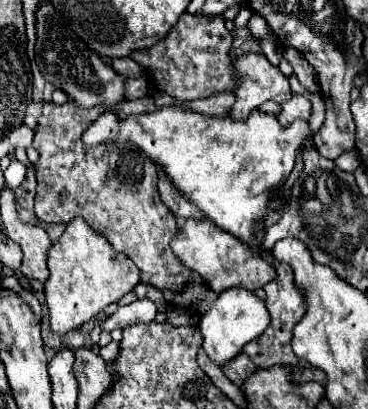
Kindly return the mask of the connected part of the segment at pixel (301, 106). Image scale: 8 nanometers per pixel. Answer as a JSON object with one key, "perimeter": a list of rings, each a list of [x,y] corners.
{"perimeter":[[[293,95],[281,107],[283,107],[283,111],[279,113],[279,123],[281,125],[291,125],[295,119],[309,121],[309,117],[311,117],[311,101],[307,97]]]}

